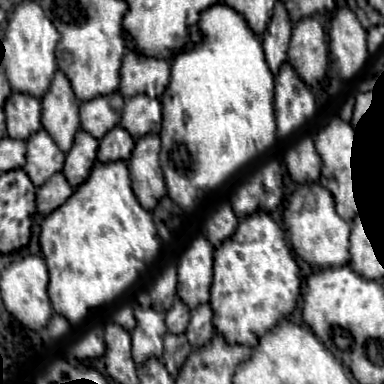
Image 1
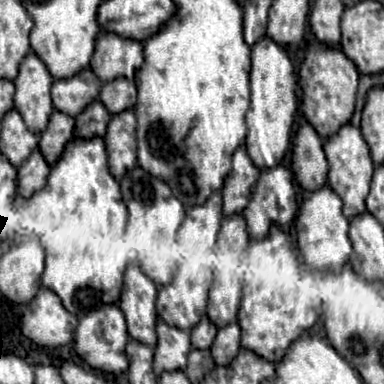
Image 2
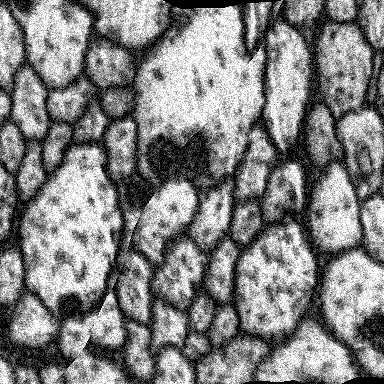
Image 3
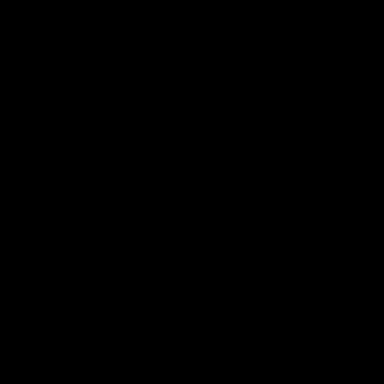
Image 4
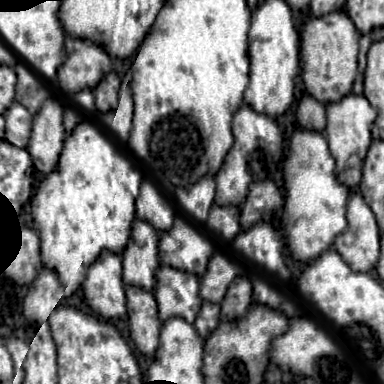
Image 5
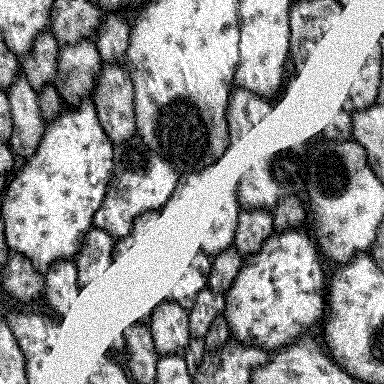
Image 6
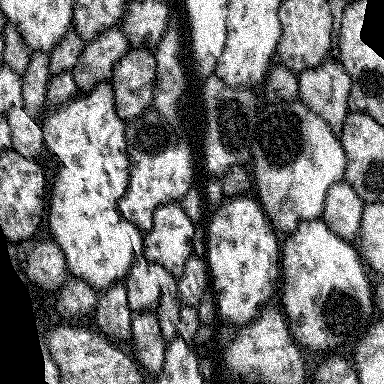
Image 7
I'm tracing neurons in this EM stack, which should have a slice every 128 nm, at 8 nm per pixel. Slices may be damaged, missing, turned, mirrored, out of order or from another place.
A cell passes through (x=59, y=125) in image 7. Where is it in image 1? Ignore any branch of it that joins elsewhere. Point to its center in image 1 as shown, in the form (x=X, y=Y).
(x=100, y=249)

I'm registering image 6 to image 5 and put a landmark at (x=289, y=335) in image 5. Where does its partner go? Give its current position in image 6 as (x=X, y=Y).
(x=270, y=372)

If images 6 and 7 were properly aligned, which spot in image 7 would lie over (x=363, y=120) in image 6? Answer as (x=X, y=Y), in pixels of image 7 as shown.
(x=312, y=90)

